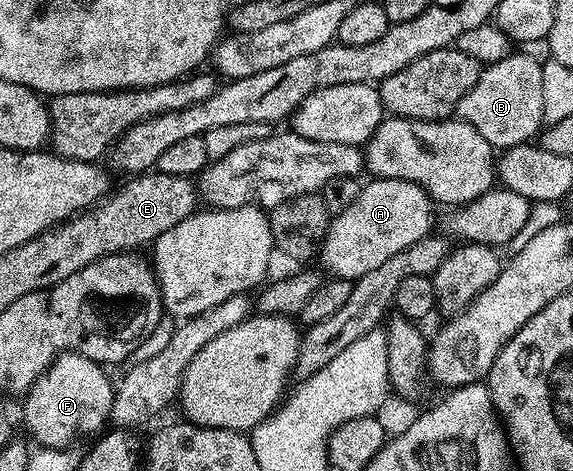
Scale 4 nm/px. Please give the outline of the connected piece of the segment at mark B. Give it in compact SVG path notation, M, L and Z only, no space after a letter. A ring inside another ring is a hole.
M518 52L484 67L467 96L459 100L456 117L471 124L471 128L475 128L475 132L498 151L532 143L542 133L544 123L541 68L542 63Z

